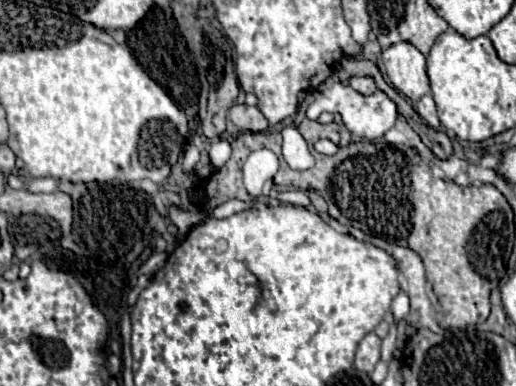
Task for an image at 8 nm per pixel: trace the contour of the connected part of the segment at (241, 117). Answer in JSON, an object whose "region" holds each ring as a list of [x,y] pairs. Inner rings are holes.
{"region":[[[234,104],[228,112],[228,118],[240,132],[266,132],[268,130],[268,120],[262,116],[262,112],[256,106]]]}

